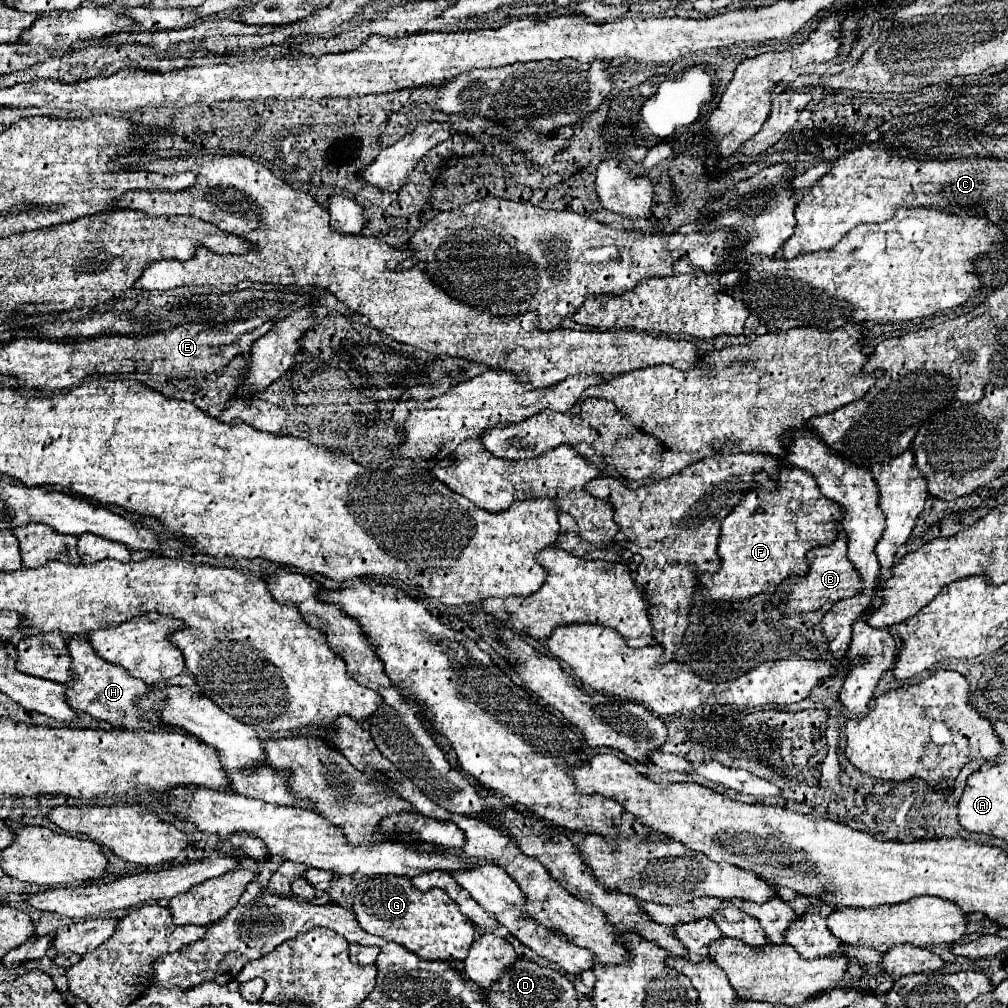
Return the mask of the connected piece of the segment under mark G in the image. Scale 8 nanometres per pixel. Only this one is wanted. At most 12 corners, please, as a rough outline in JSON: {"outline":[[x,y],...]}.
{"outline":[[379,875],[355,891],[371,935],[463,961],[473,921],[443,893]]}

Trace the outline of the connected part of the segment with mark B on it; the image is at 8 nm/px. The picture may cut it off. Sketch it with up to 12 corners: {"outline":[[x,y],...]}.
{"outline":[[847,537],[807,553],[809,573],[771,595],[783,615],[859,595]]}

